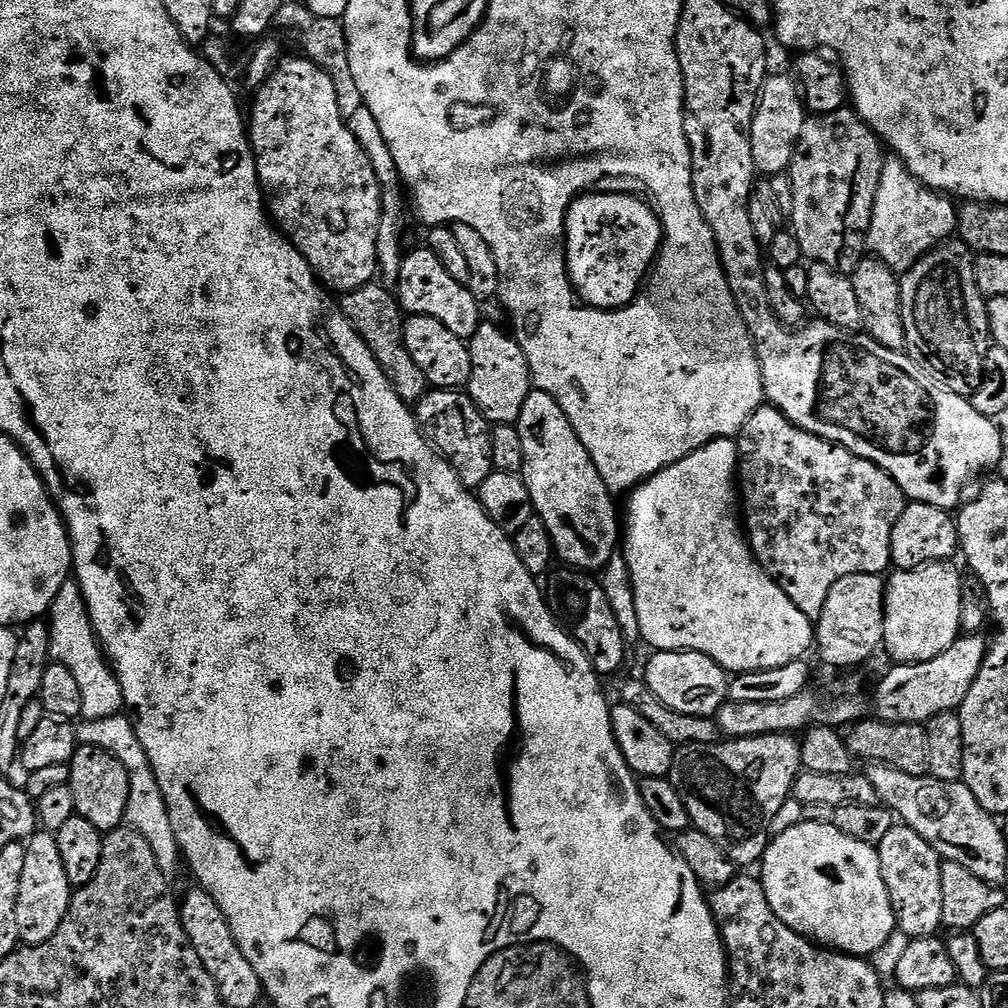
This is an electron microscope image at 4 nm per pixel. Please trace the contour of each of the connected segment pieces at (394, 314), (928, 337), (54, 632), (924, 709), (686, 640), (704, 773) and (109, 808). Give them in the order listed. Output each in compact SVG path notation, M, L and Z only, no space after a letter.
M373 282L353 292L343 293L339 305L344 317L352 323L354 330L362 338L362 342L366 342L366 346L374 354L378 366L382 366L398 398L402 398L402 402L410 406L415 406L430 391L430 385L426 374L422 374L414 358L410 358L410 350L406 350L404 341L406 313L401 308L399 300L382 283Z
M952 238L945 243L939 244L939 246L932 249L931 252L927 252L910 271L900 276L900 309L902 310L904 348L906 349L907 356L913 360L923 372L930 374L930 378L937 380L947 392L953 392L959 396L970 398L974 394L974 390L978 390L978 386L982 382L984 359L986 358L986 350L990 346L990 337L988 335L988 306L986 297L978 290L976 279L974 278L974 253L972 249L959 239Z
M74 578L62 582L58 594L54 598L52 607L46 616L46 623L50 630L50 657L55 663L66 666L70 674L82 689L82 710L80 716L84 720L97 720L117 715L124 708L122 686L118 682L112 665L96 639L96 631L86 606L86 598L80 589L80 583Z
M964 634L952 643L950 650L942 650L942 654L930 658L930 662L889 667L876 693L870 696L875 715L895 724L924 724L943 712L956 712L966 694L970 694L970 686L974 686L974 678L978 678L980 663L984 661L986 640L982 637L980 634Z
M725 438L711 440L706 446L694 450L686 458L678 462L668 464L658 474L654 474L649 480L643 480L637 488L627 493L628 517L622 520L622 556L626 570L632 579L634 590L634 606L638 610L638 626L640 627L640 640L649 644L649 649L657 652L701 652L706 654L714 662L723 666L729 674L737 672L749 672L750 670L774 670L774 666L786 666L786 662L805 659L814 644L814 621L806 618L786 594L762 570L757 562L752 548L748 544L748 538L741 521L738 519L738 461L736 459L735 439Z
M779 732L715 744L679 745L666 779L678 790L691 827L710 834L736 865L744 866L763 861L771 819L791 797L792 784L801 771L800 740Z
M80 744L75 754L72 755L72 762L68 765L68 769L70 770L70 778L67 784L74 794L76 815L86 818L86 822L98 826L98 830L105 834L121 827L125 823L126 798L130 798L130 778L126 766L122 766L122 762L118 758L114 758L114 754L110 754L98 746Z

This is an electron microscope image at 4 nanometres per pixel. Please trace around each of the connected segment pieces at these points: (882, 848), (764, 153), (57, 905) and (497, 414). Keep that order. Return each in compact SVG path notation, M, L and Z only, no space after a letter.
M897 826L878 845L882 882L890 894L896 927L911 938L934 936L942 928L942 863L940 856L912 828Z
M769 74L764 77L764 85L760 88L756 101L752 131L748 133L756 171L763 175L765 172L765 177L768 178L791 169L796 143L802 134L802 126L806 119L803 95L797 81L791 75L788 76Z
M36 831L28 837L24 849L26 866L22 870L22 886L18 889L18 934L25 945L41 944L58 934L74 889L70 878L66 878L66 866L62 866L62 853L53 833Z
M482 322L471 340L467 341L470 350L470 378L466 391L492 426L515 424L522 414L522 406L526 406L526 398L534 392L526 354L522 354L522 346L515 335L505 332L496 324Z

